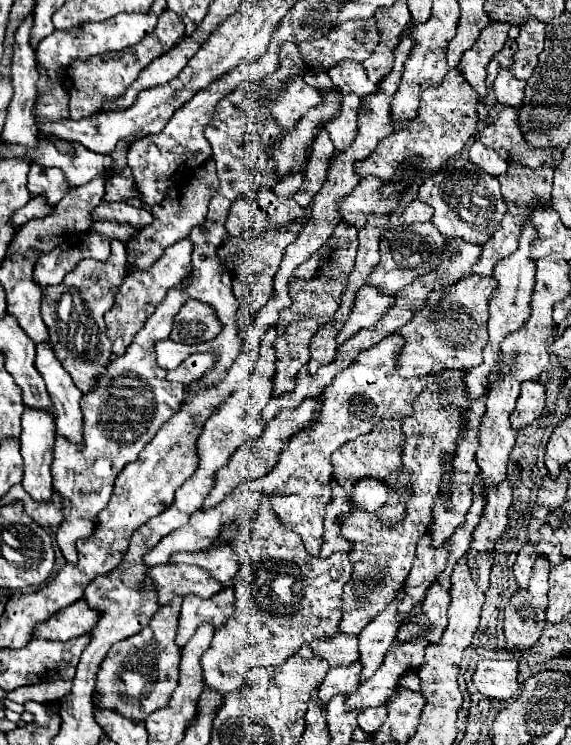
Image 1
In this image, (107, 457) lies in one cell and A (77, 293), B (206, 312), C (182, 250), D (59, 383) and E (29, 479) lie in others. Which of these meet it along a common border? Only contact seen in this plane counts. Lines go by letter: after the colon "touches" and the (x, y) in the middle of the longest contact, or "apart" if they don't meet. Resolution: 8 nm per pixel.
A: touches (99, 377)
B: touches (174, 316)
C: touches (148, 316)
D: touches (81, 426)
E: touches (50, 463)

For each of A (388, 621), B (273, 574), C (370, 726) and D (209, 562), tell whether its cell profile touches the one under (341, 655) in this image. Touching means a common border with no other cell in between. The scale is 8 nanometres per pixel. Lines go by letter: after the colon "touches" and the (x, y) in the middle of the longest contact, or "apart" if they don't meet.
A: touches (358, 647)
B: touches (323, 637)
C: apart
D: apart

